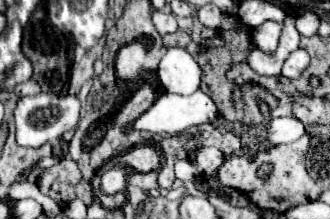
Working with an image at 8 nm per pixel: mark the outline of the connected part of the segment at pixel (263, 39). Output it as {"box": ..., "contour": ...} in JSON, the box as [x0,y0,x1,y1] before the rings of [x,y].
{"box":[252,21,282,53],"contour":[[[264,21],[262,25],[252,29],[252,43],[260,47],[262,51],[272,53],[274,51],[274,41],[278,41],[282,31],[282,25],[276,21]]]}

